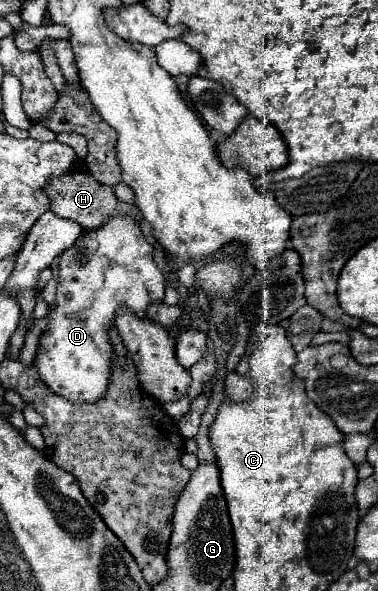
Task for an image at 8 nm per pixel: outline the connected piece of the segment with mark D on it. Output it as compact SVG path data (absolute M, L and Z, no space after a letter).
M133 215L111 217L97 231L87 231L67 249L59 259L59 285L57 285L57 311L49 313L47 335L41 337L41 345L35 357L35 367L41 379L51 387L51 391L73 399L73 401L97 401L105 395L109 381L109 361L113 345L107 337L107 327L113 323L117 305L129 305L137 309L137 315L145 315L151 301L163 301L165 277L157 263L153 261L153 245L149 245Z

